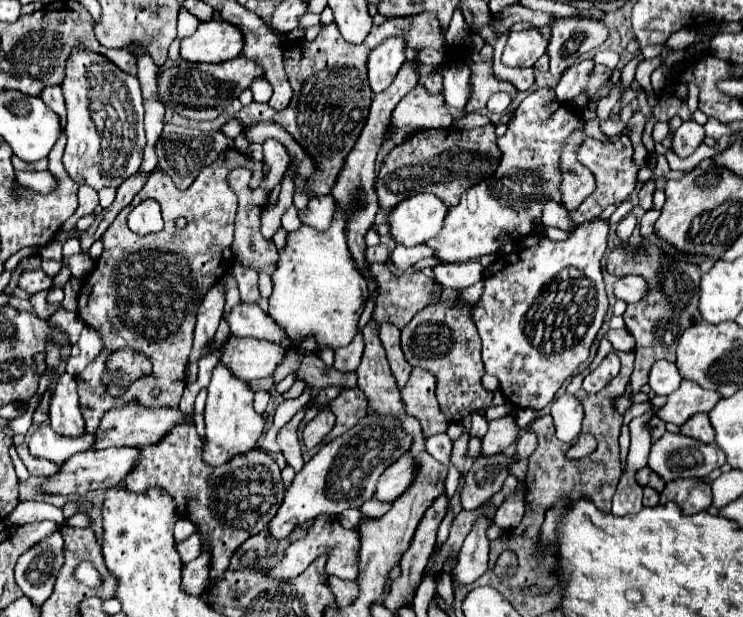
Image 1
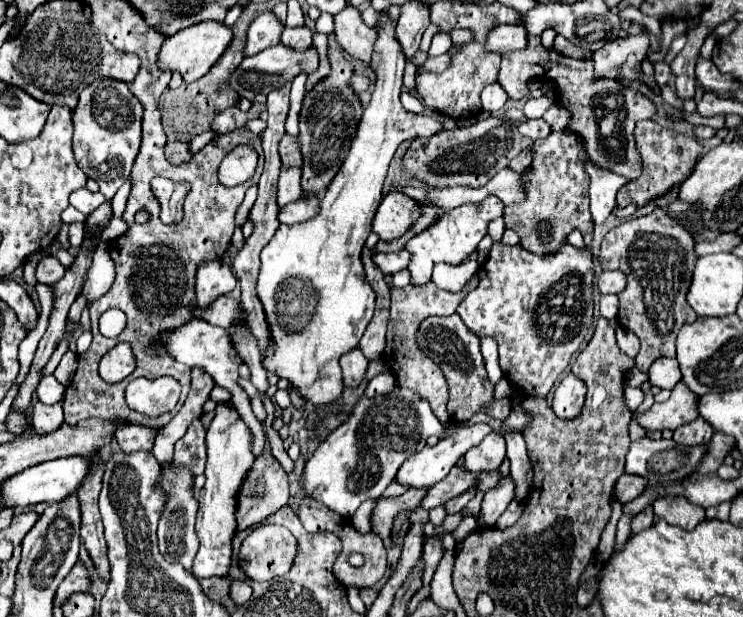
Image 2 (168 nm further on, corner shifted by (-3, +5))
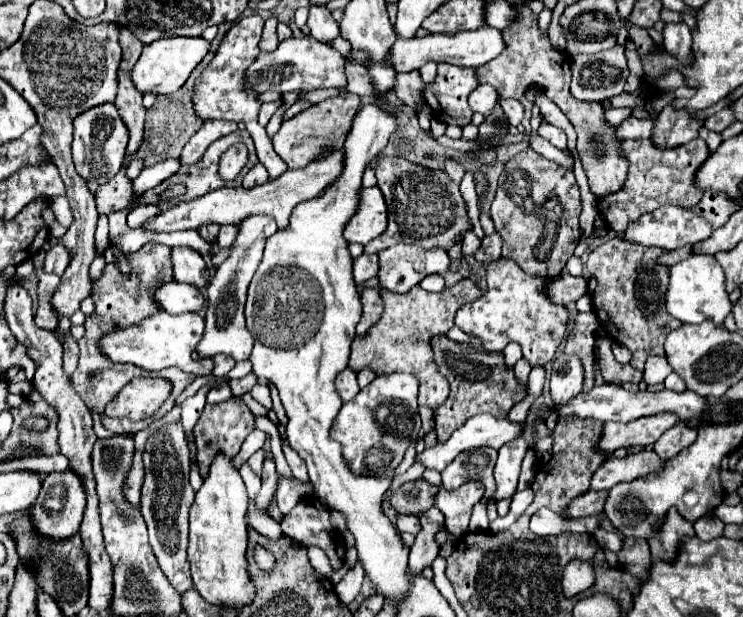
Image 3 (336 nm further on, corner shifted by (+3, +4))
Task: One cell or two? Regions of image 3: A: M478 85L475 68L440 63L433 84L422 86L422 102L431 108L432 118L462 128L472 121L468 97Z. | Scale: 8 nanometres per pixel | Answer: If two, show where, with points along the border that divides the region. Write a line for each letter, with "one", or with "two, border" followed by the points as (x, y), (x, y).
A: one

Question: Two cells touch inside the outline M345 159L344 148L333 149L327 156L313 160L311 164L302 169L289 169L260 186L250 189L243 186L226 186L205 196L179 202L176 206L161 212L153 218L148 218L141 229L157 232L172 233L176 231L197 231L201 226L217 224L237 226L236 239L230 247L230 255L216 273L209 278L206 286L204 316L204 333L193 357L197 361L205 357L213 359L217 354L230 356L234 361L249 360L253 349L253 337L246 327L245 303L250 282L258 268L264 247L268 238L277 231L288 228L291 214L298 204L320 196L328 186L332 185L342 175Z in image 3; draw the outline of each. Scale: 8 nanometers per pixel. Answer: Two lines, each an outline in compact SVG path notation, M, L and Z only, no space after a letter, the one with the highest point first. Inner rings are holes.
M344 148L333 149L327 156L313 160L311 164L302 169L289 169L260 186L253 186L250 189L243 186L226 186L205 196L194 198L185 202L179 202L176 206L161 212L153 218L148 218L141 229L157 232L172 233L176 231L197 231L201 226L217 224L218 227L225 225L236 225L239 220L245 220L252 214L265 214L273 216L278 230L288 228L291 214L298 204L320 196L328 186L332 185L342 175L345 159Z
M252 214L245 220L239 220L235 226L237 226L236 239L230 247L230 255L217 268L216 273L211 275L206 286L205 328L193 353L197 361L205 357L213 359L217 354L228 355L234 361L249 360L253 349L253 337L246 327L245 320L247 291L262 260L266 241L279 230L275 218L265 214Z

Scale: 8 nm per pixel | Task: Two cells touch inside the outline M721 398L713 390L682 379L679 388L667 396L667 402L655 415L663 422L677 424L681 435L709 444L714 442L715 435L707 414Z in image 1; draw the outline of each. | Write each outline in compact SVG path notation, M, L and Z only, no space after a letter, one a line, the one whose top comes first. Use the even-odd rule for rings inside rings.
M682 379L679 388L667 396L667 402L655 411L655 415L663 422L681 427L692 416L708 414L721 398L713 390L703 389L699 384Z
M698 414L692 416L692 419L687 420L680 427L679 433L683 436L688 436L694 440L700 440L702 443L709 444L714 442L714 430L709 423L707 414Z

